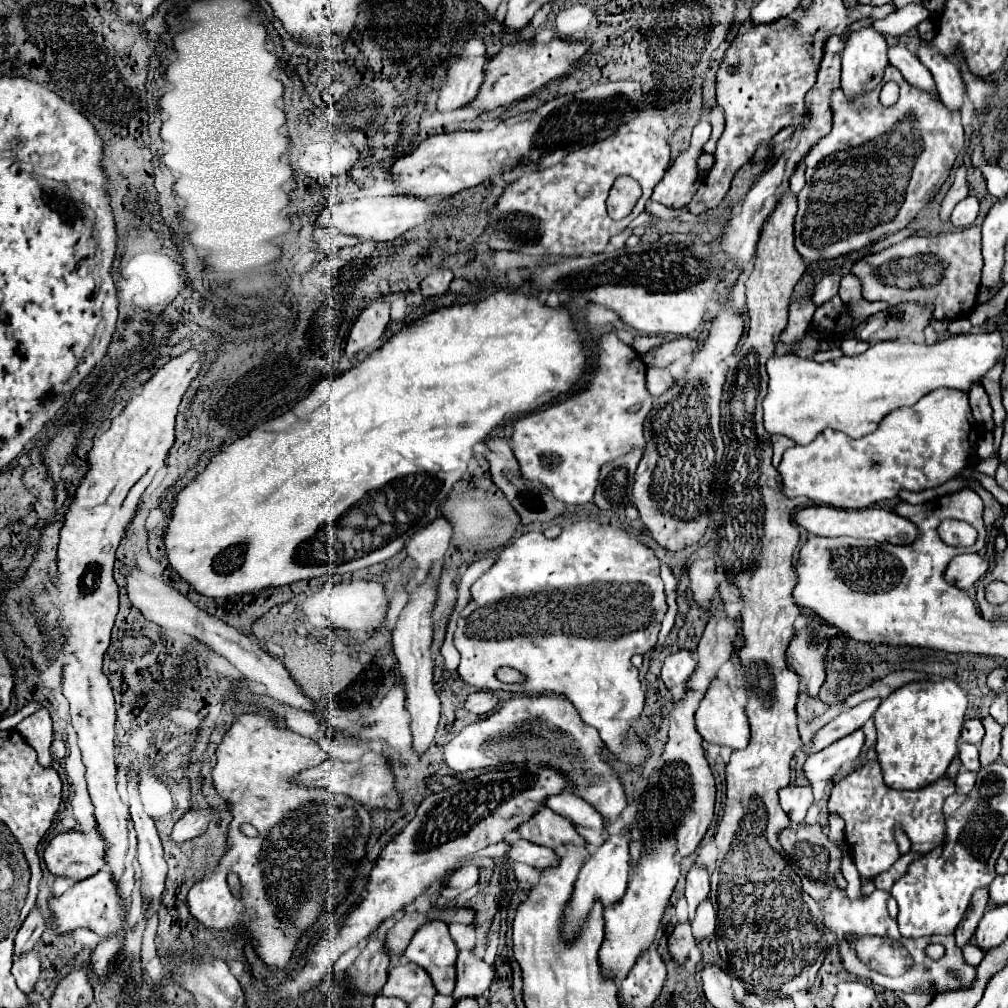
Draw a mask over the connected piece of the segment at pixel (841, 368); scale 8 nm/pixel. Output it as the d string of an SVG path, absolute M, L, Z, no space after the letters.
M967 333L967 335L951 335L949 339L937 341L935 345L917 345L917 343L901 343L901 341L881 341L873 343L865 353L855 357L841 357L827 363L817 363L813 359L805 359L799 355L773 355L767 361L769 375L769 391L763 399L763 423L769 435L785 435L793 439L797 445L807 445L821 431L835 429L847 433L853 439L859 439L867 433L873 433L883 417L899 407L911 407L927 393L939 387L951 387L969 391L971 383L981 381L981 377L999 361L1003 355L1001 333Z

